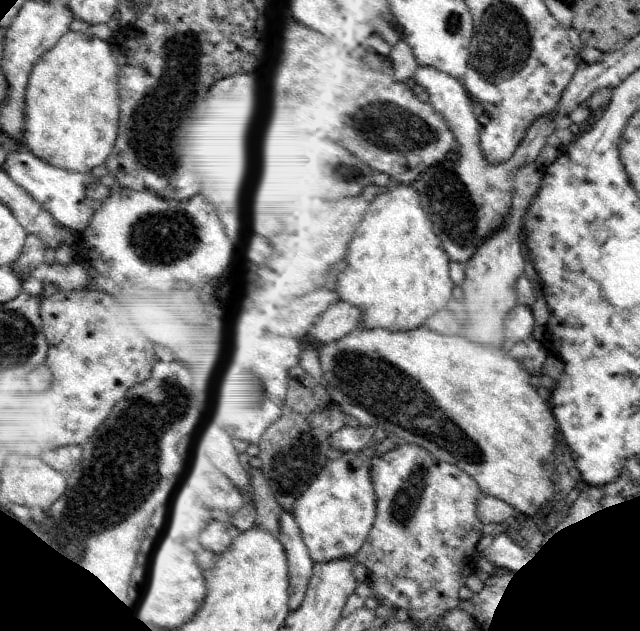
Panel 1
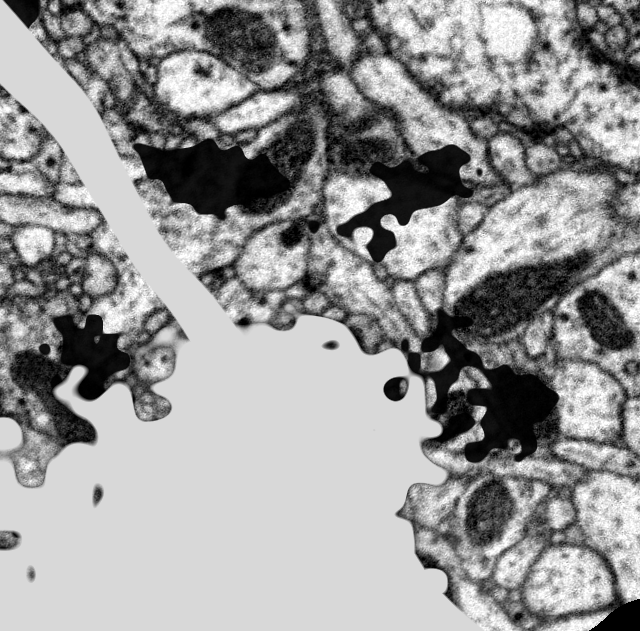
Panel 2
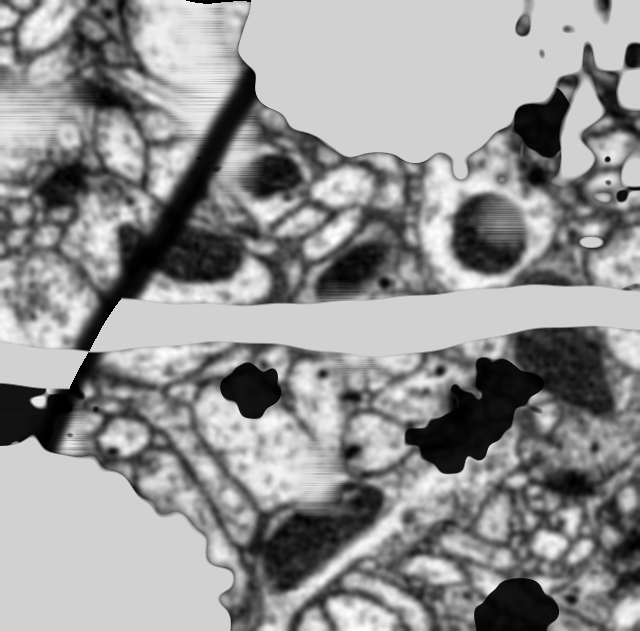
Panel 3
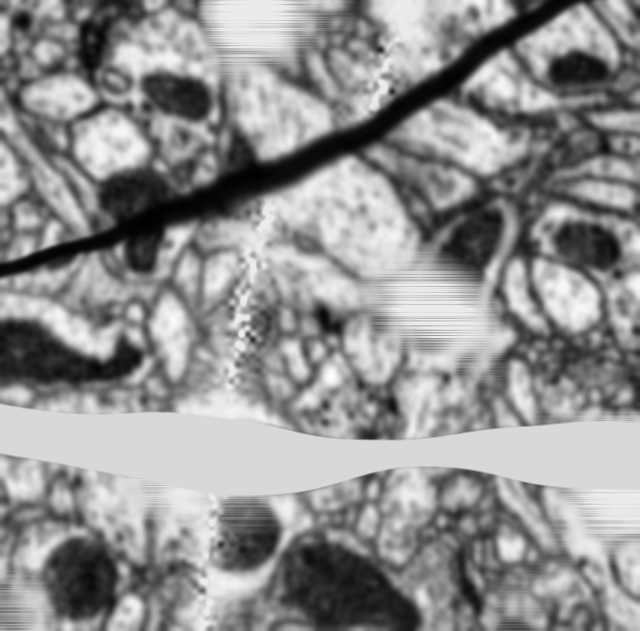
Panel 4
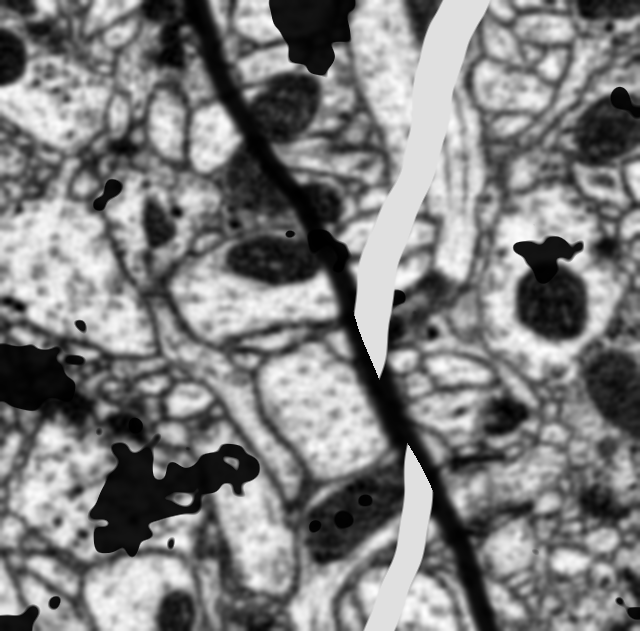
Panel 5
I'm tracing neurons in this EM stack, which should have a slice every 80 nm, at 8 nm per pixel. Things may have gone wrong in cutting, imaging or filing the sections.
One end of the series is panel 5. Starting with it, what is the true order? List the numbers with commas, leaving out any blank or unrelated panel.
5, 3, 4, 2, 1

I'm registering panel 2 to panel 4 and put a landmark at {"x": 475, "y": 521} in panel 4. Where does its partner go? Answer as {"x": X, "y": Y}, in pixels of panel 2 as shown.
{"x": 73, "y": 266}

